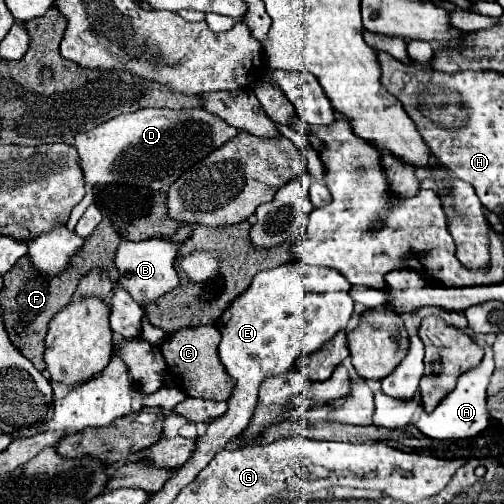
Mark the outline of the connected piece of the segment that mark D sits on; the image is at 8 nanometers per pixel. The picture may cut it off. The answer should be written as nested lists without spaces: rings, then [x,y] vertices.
[[[143,108],[139,112],[123,114],[111,118],[89,132],[79,132],[73,140],[73,146],[79,156],[79,168],[83,172],[83,182],[89,186],[97,184],[129,184],[129,186],[143,186],[151,190],[165,192],[185,168],[193,166],[195,162],[203,160],[213,150],[221,148],[225,142],[237,136],[237,130],[229,126],[219,116],[207,112],[205,108],[185,108],[185,110],[169,110],[169,108]]]

